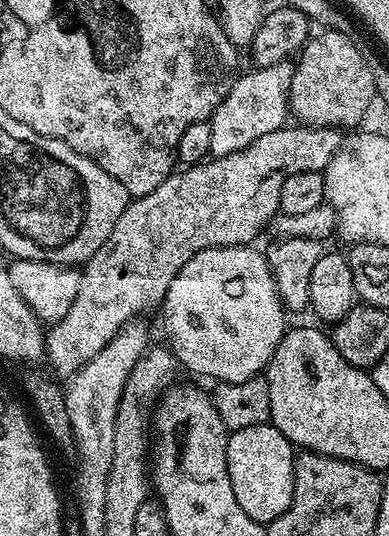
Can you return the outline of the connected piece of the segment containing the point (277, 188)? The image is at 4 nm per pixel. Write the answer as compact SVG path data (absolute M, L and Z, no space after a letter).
M284 125L280 131L265 133L265 137L257 137L257 141L253 141L253 145L249 145L240 151L234 151L228 155L220 155L212 158L210 161L192 163L184 166L182 169L172 170L170 177L165 181L161 181L161 185L157 185L157 189L153 189L153 193L140 195L128 202L125 213L121 213L121 217L117 217L117 225L113 225L113 233L109 233L105 245L101 245L101 249L97 249L97 253L93 253L93 257L82 264L79 288L77 289L77 298L73 301L73 309L65 317L61 317L61 321L50 324L49 330L46 332L45 359L46 362L51 362L51 367L56 371L56 373L54 372L56 376L70 377L77 374L86 363L93 361L93 357L97 357L97 353L101 353L101 349L105 349L105 345L109 345L109 341L113 341L113 337L122 330L130 319L142 316L144 314L142 311L151 311L154 307L156 310L162 304L169 285L173 285L173 277L177 277L179 270L197 253L201 253L210 247L245 247L254 244L256 242L254 239L262 233L263 226L266 223L268 226L275 216L280 214L281 185L285 185L285 177L293 177L293 173L305 173L306 171L318 171L321 173L327 168L329 161L335 156L339 146L343 144L344 136L336 128L309 127L306 125L291 126Z

